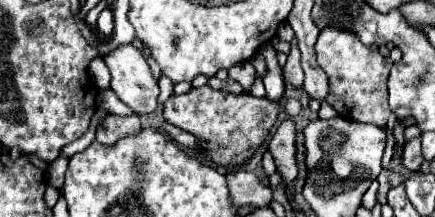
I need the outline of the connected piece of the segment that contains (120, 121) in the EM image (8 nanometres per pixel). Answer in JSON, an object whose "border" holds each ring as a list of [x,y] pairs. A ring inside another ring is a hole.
{"border":[[[131,113],[127,117],[119,117],[119,115],[105,115],[95,131],[95,139],[103,145],[113,145],[117,139],[127,137],[127,135],[135,135],[141,131],[141,123],[139,123],[139,113]]]}

